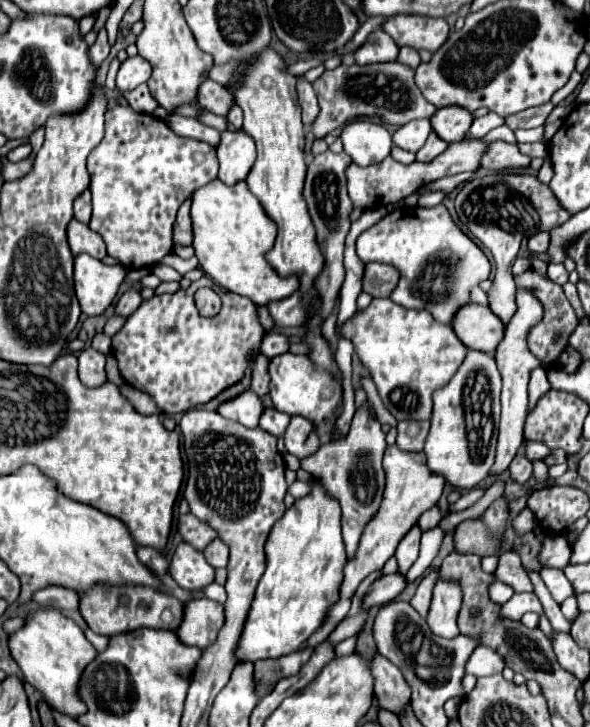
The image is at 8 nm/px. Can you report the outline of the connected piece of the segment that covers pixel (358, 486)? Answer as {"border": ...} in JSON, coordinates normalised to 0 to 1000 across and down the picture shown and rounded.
{"border":[[[625,553],[602,564],[592,597],[564,611],[547,611],[531,627],[510,633],[510,644],[520,646],[527,655],[537,655],[544,666],[551,666],[551,677],[564,682],[578,693],[578,726],[581,726],[581,746],[588,754],[588,765],[595,768],[605,757],[608,740],[622,718],[636,710],[653,671],[653,649],[646,644],[649,622],[653,622],[653,597],[646,583],[629,572]]]}

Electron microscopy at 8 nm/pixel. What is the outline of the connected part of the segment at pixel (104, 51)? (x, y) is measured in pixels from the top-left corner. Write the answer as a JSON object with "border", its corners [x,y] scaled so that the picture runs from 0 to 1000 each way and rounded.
{"border":[[[171,39],[168,41],[168,50],[164,50],[164,58],[154,63],[154,69],[151,69],[151,74],[154,74],[154,83],[158,83],[158,88],[171,88],[181,77],[185,77],[185,61],[181,61],[181,44],[178,44],[178,39]]]}

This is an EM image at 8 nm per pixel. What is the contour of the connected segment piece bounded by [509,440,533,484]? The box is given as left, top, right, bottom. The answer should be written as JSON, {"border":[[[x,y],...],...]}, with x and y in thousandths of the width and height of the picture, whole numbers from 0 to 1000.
{"border":[[[886,605],[886,613],[876,619],[876,627],[869,630],[869,635],[863,641],[863,657],[876,666],[890,666],[903,652],[903,638],[890,630],[890,611],[893,611],[893,605]]]}

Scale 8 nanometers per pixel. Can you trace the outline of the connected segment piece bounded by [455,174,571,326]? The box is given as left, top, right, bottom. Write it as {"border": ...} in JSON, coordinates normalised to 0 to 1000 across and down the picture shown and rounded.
{"border":[[[839,239],[839,242],[805,245],[792,250],[775,267],[771,289],[775,289],[778,305],[839,352],[842,371],[839,371],[836,393],[825,402],[829,424],[859,448],[876,424],[876,415],[873,415],[876,393],[873,393],[869,377],[863,374],[863,366],[880,347],[883,330],[897,327],[897,322],[934,319],[937,314],[961,305],[968,294],[961,294],[944,281],[931,256],[917,253],[910,242],[893,242],[893,239]]]}

